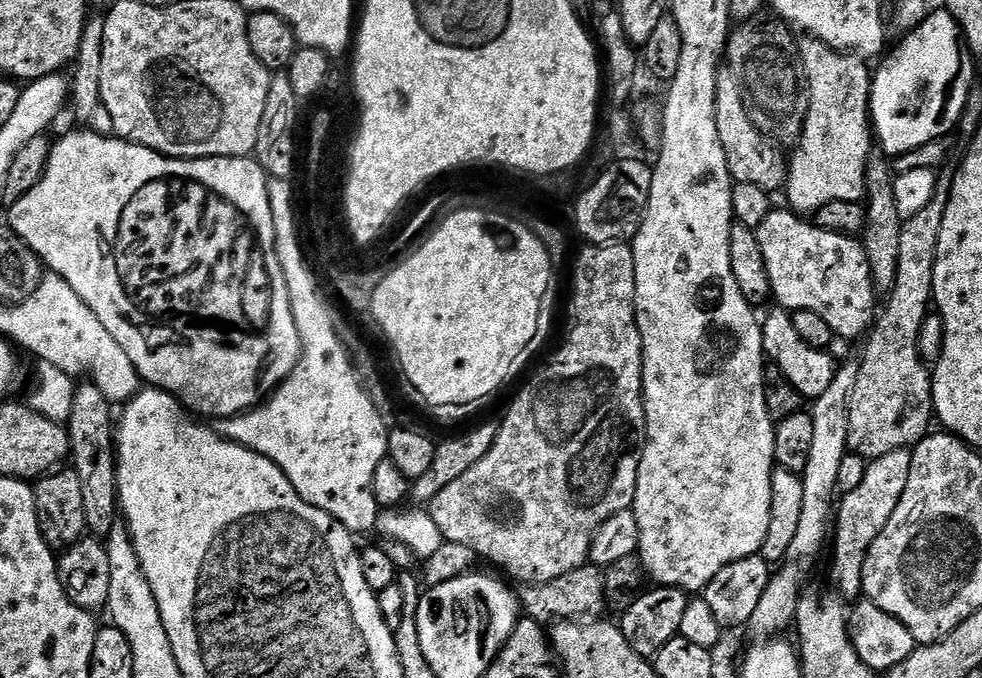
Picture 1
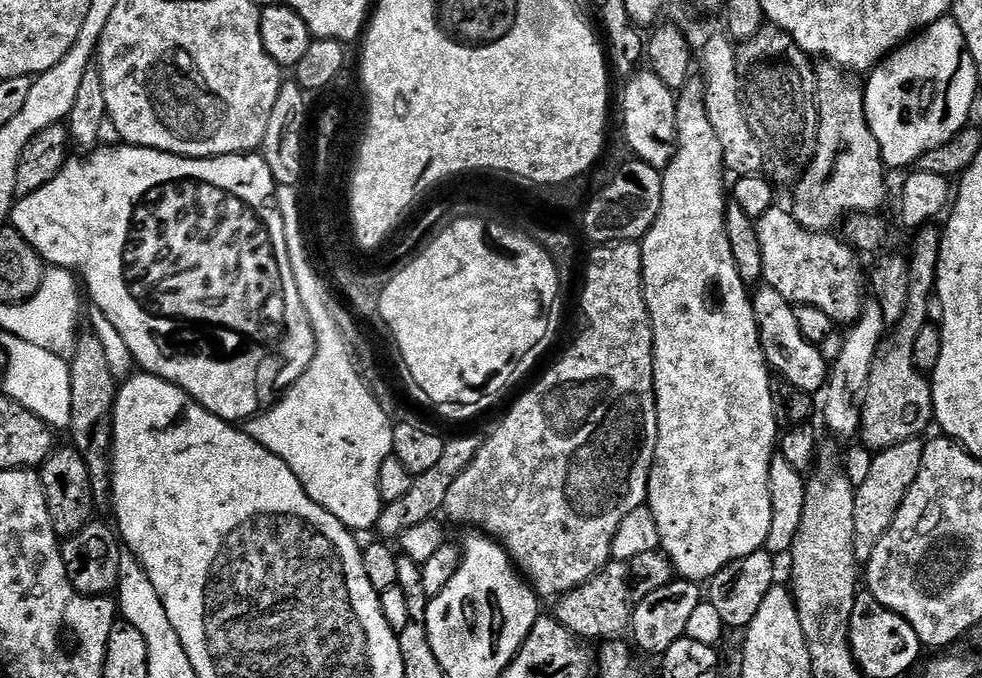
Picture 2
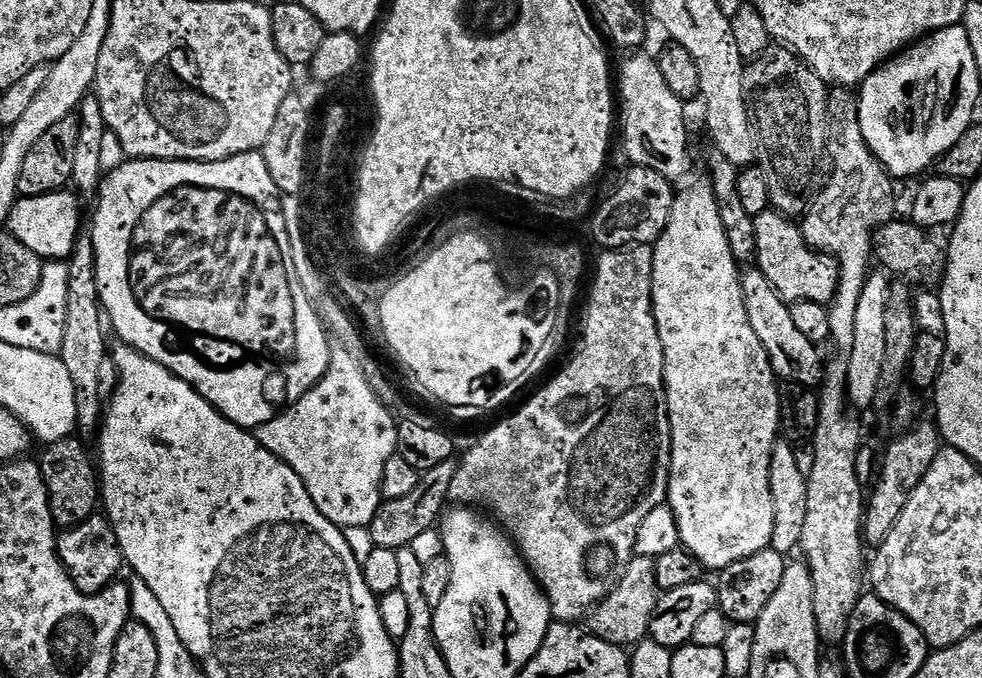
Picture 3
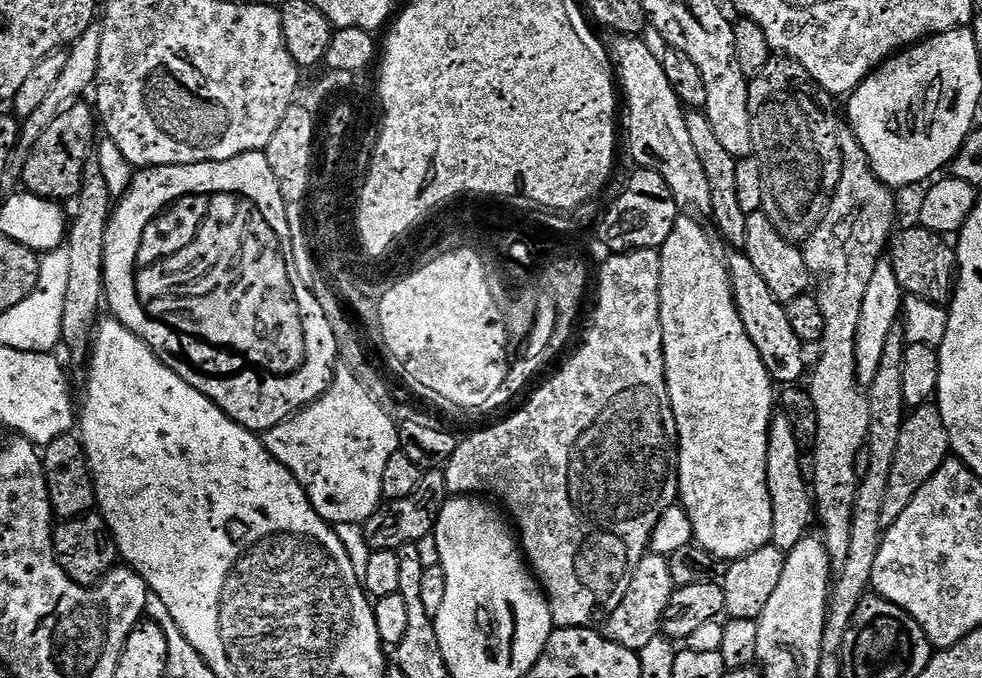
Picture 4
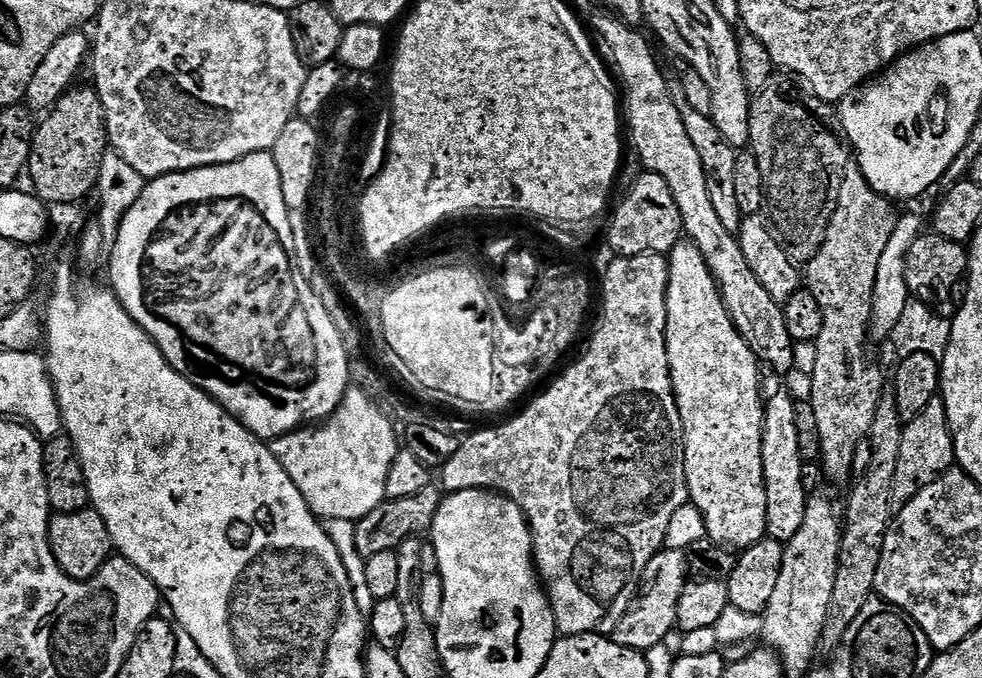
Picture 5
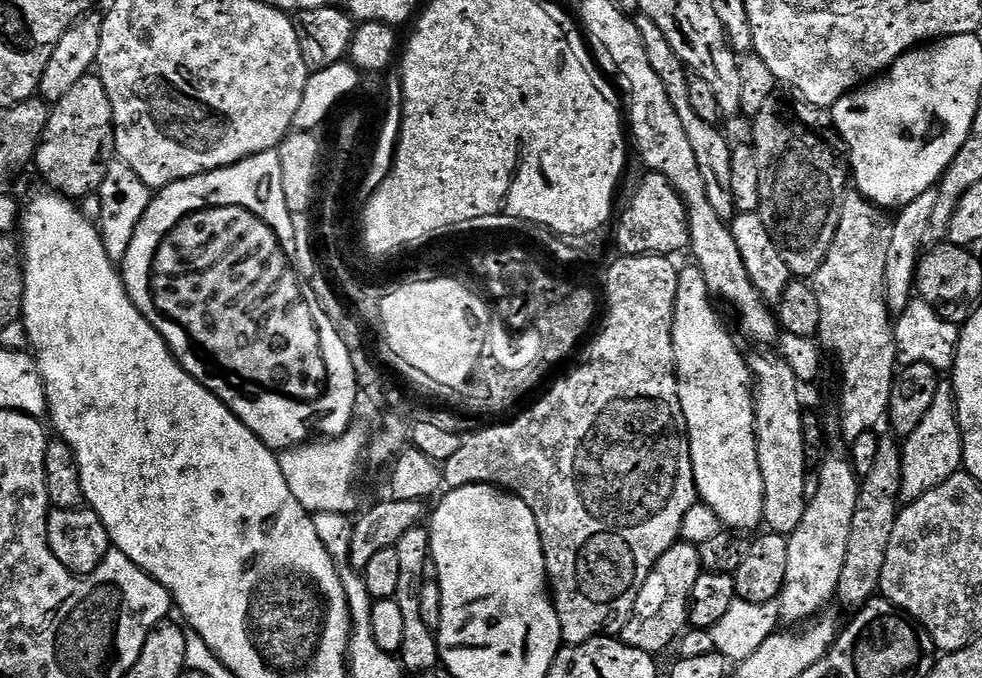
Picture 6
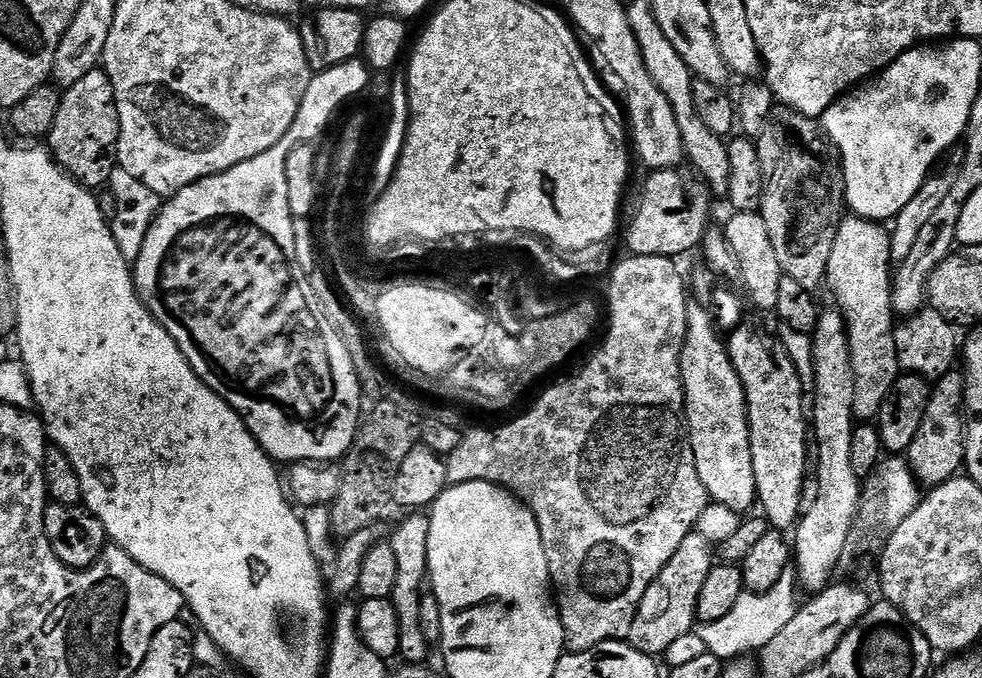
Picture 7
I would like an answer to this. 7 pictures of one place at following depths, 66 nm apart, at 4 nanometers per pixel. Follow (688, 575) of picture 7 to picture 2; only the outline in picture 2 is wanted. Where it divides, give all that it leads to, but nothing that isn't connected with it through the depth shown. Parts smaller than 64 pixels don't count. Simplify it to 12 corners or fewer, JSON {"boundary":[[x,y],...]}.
{"boundary":[[609,563],[565,593],[554,615],[573,636],[607,642],[631,629],[629,565]]}

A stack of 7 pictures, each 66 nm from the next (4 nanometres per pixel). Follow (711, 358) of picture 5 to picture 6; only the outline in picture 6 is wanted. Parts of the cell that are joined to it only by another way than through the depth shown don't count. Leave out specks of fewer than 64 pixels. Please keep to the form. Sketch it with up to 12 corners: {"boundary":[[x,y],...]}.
{"boundary":[[679,269],[676,393],[697,497],[761,527],[749,361]]}

